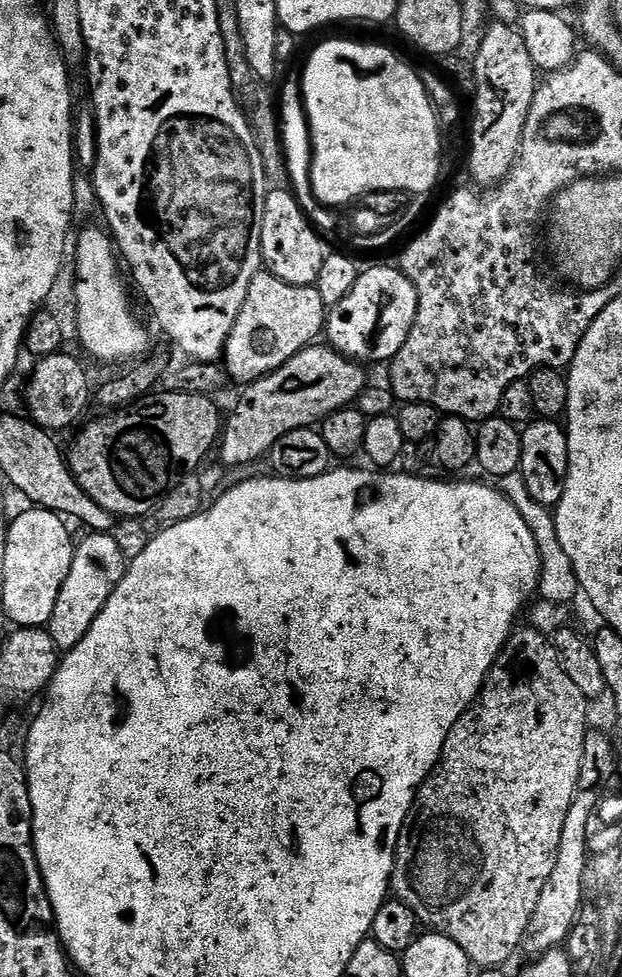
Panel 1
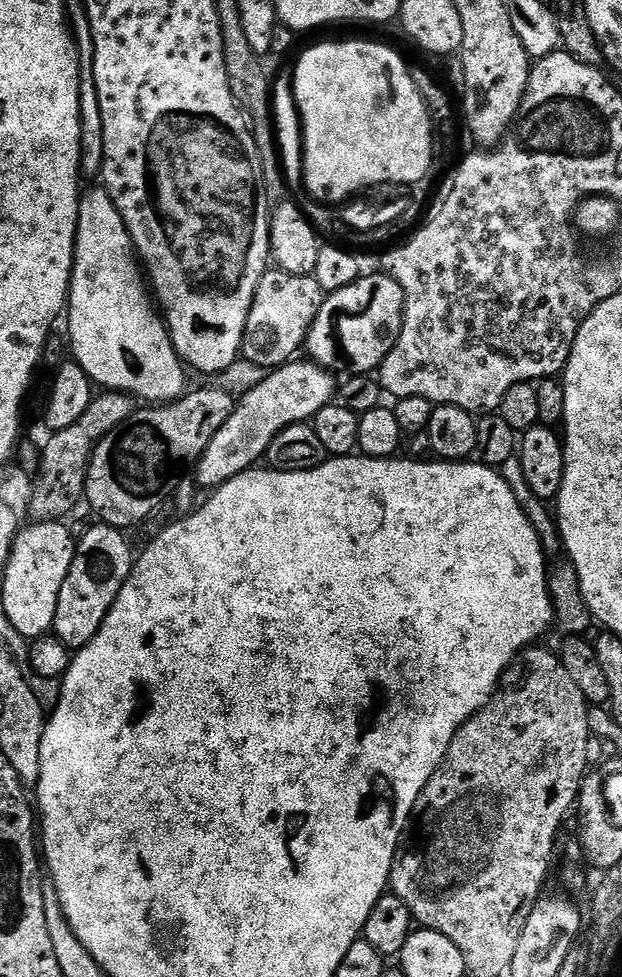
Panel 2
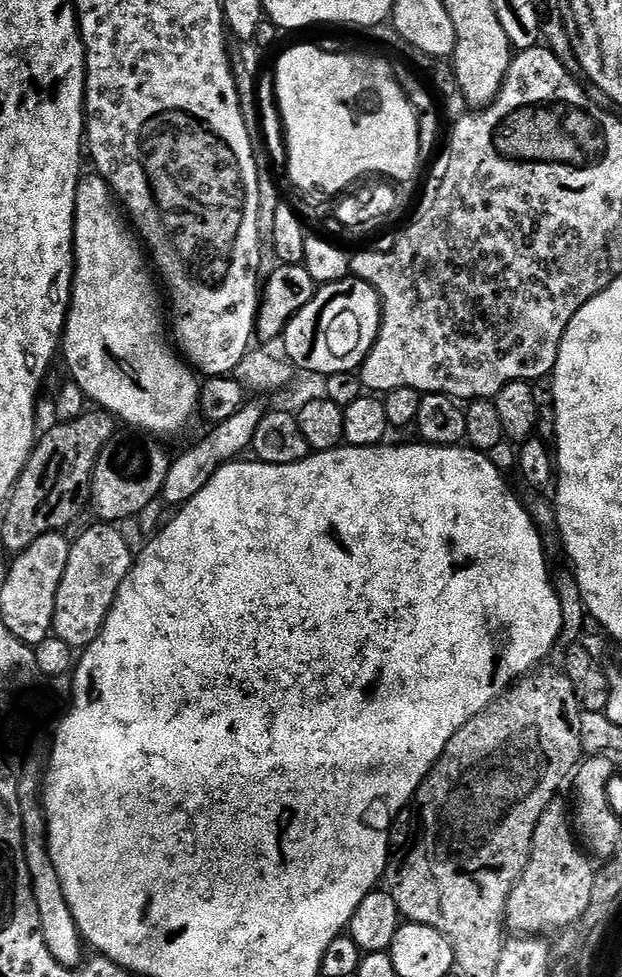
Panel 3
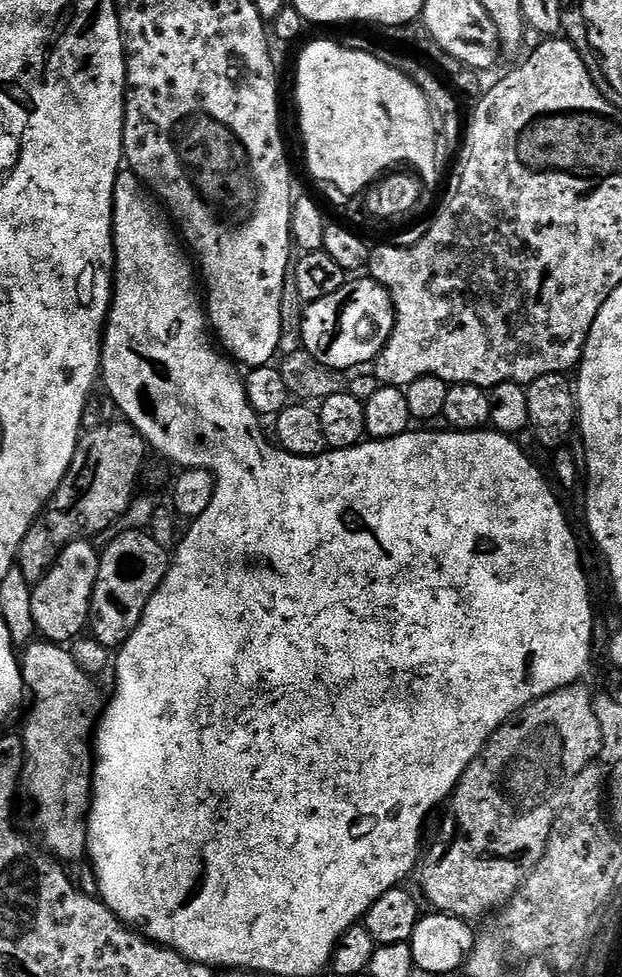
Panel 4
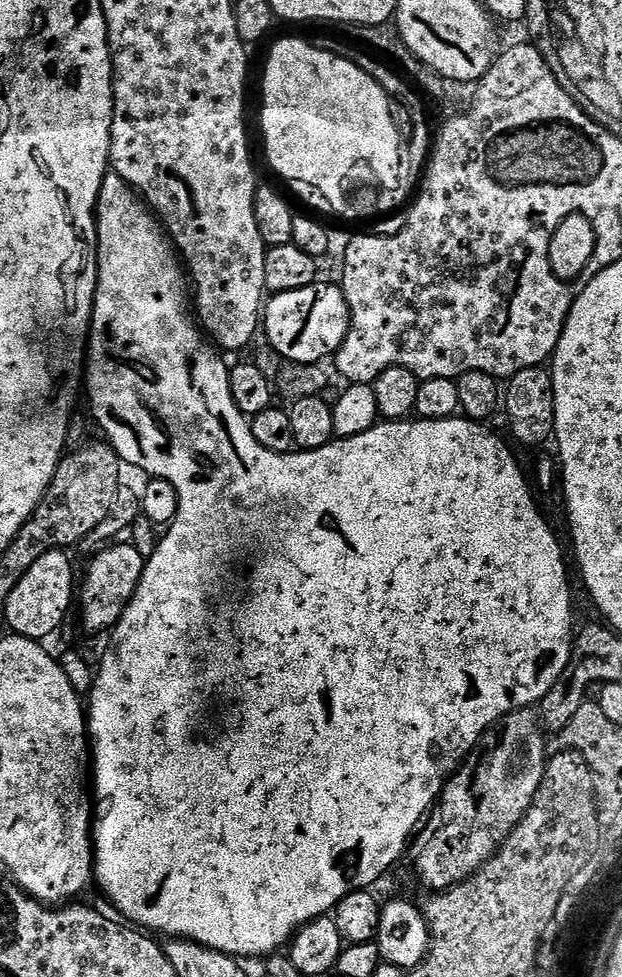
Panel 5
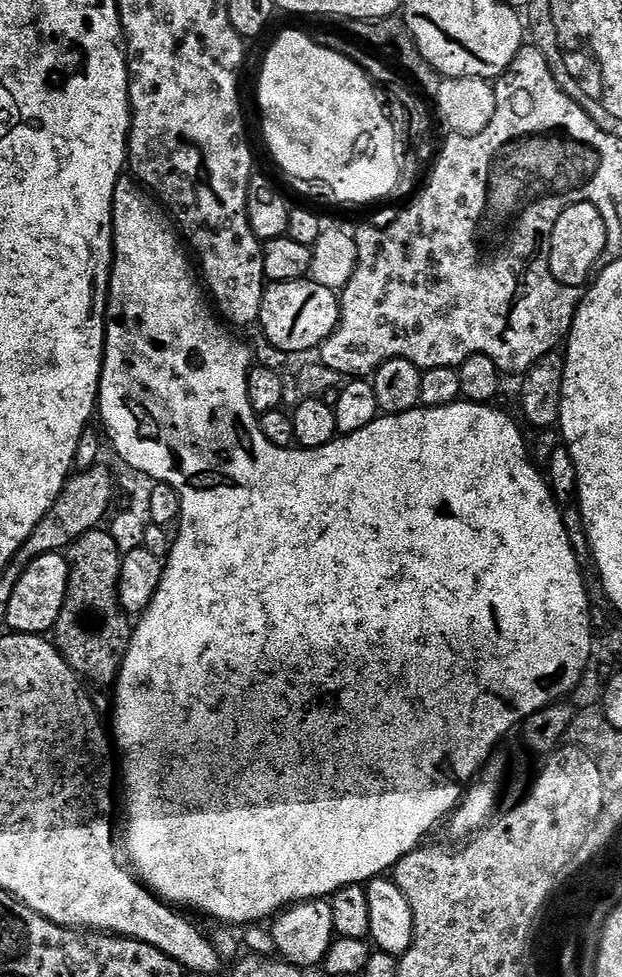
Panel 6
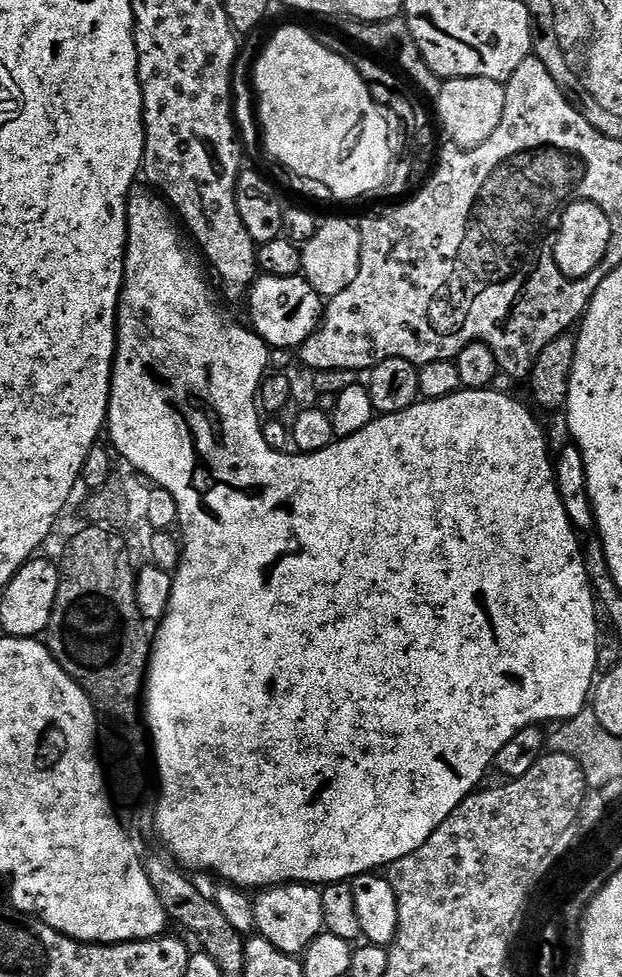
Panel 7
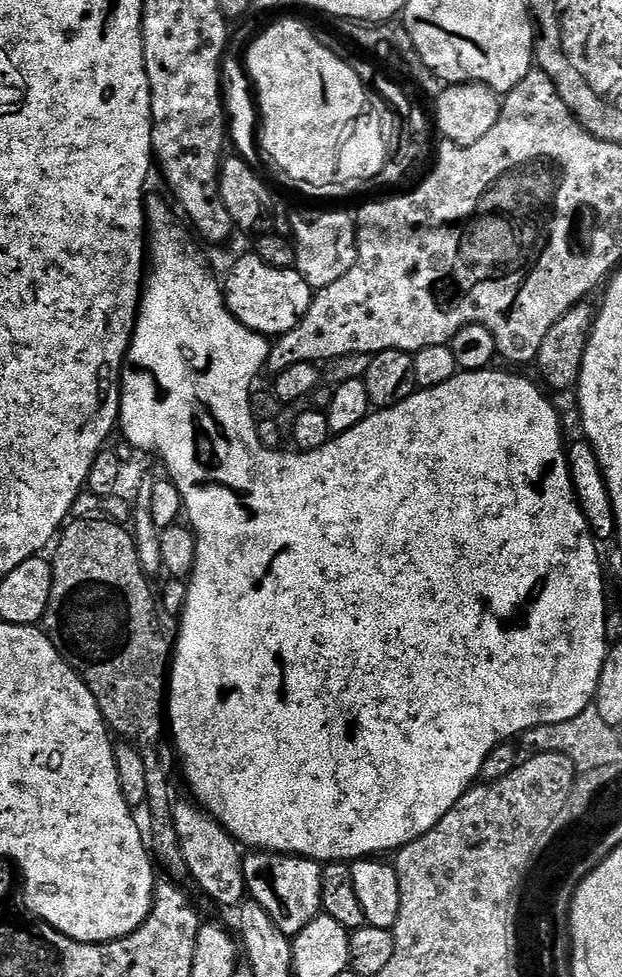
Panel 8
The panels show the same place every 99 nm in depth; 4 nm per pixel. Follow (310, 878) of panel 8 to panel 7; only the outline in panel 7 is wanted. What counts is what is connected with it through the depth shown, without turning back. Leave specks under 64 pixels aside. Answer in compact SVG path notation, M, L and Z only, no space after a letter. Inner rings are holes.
M308 882L273 884L255 897L256 927L259 933L287 956L299 957L326 930L324 894Z

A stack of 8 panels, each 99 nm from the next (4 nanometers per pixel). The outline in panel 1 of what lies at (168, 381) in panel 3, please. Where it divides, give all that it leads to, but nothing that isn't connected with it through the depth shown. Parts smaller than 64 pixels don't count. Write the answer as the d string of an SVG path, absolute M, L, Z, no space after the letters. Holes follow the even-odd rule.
M103 227L100 228L86 229L76 244L76 316L84 320L84 337L81 338L80 344L88 348L89 354L96 360L132 362L149 351L148 332L132 313L132 300L128 297L128 288L124 285L123 278L120 277L122 264L118 259L118 249L111 235Z

